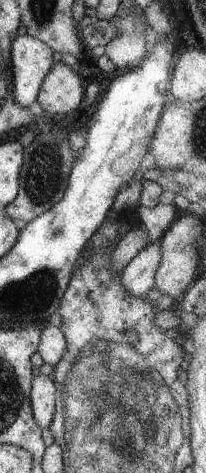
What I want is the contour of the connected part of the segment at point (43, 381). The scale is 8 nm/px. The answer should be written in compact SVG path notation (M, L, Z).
M42 374L33 377L29 395L29 403L35 423L39 427L49 428L53 420L58 392L55 391L55 383L49 376Z

